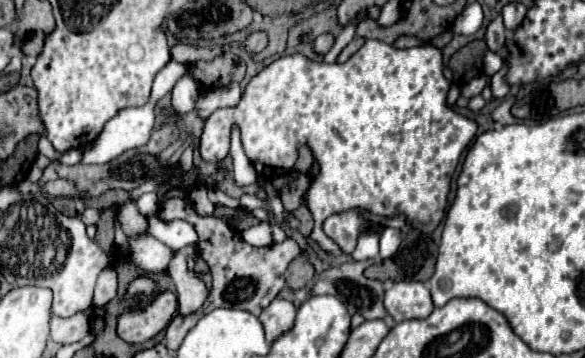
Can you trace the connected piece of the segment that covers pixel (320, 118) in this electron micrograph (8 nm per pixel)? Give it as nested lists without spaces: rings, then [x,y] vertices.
[[[368,39],[358,53],[342,65],[312,61],[302,53],[284,55],[252,77],[234,107],[218,109],[206,119],[200,135],[200,157],[210,163],[226,159],[232,127],[238,127],[242,147],[256,173],[260,177],[280,177],[294,169],[298,147],[308,145],[320,167],[306,195],[306,205],[312,209],[316,221],[312,241],[332,255],[342,255],[342,249],[324,235],[322,221],[328,215],[344,213],[354,207],[378,217],[394,217],[400,211],[412,227],[422,233],[432,233],[444,217],[450,181],[460,153],[476,135],[476,123],[446,105],[448,89],[450,81],[442,73],[442,49],[434,45],[396,49],[394,45]]]

